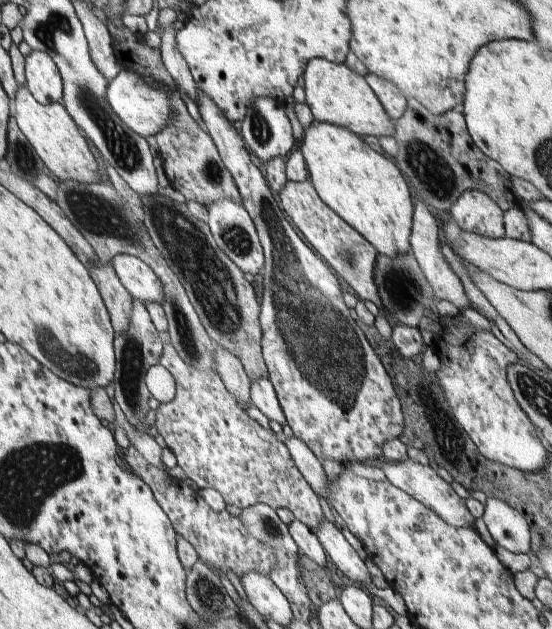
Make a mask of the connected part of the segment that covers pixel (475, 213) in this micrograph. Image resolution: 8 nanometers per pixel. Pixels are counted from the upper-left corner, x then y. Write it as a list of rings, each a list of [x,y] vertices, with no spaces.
[[[466,191],[449,210],[464,231],[493,239],[505,236],[505,211],[488,193]]]

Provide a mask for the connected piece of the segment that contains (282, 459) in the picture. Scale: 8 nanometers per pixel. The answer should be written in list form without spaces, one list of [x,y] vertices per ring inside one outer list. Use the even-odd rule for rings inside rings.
[[[166,344],[161,365],[175,378],[175,397],[162,403],[156,416],[156,428],[167,447],[177,458],[177,465],[184,470],[187,478],[196,482],[198,488],[214,489],[223,496],[223,504],[234,504],[245,509],[258,503],[273,508],[288,508],[295,518],[303,522],[312,532],[321,527],[324,513],[318,495],[305,481],[304,475],[296,466],[288,447],[281,442],[281,436],[274,436],[270,430],[250,418],[246,411],[238,407],[236,397],[225,387],[214,369],[197,369],[186,364],[171,344]]]

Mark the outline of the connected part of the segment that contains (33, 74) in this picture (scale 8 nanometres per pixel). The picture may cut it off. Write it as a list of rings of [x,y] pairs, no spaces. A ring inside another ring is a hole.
[[[32,50],[25,58],[26,87],[43,105],[64,99],[64,80],[49,54]]]

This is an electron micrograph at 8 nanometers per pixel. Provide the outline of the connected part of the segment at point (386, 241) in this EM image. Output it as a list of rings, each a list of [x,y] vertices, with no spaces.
[[[320,121],[304,129],[297,147],[302,151],[310,175],[309,180],[317,189],[318,196],[321,196],[321,199],[334,209],[342,220],[353,225],[366,240],[369,240],[370,244],[377,248],[378,253],[391,257],[403,255],[411,250],[411,244],[408,242],[410,226],[413,226],[410,190],[406,186],[406,176],[390,158],[372,150],[370,145],[352,129]]]

